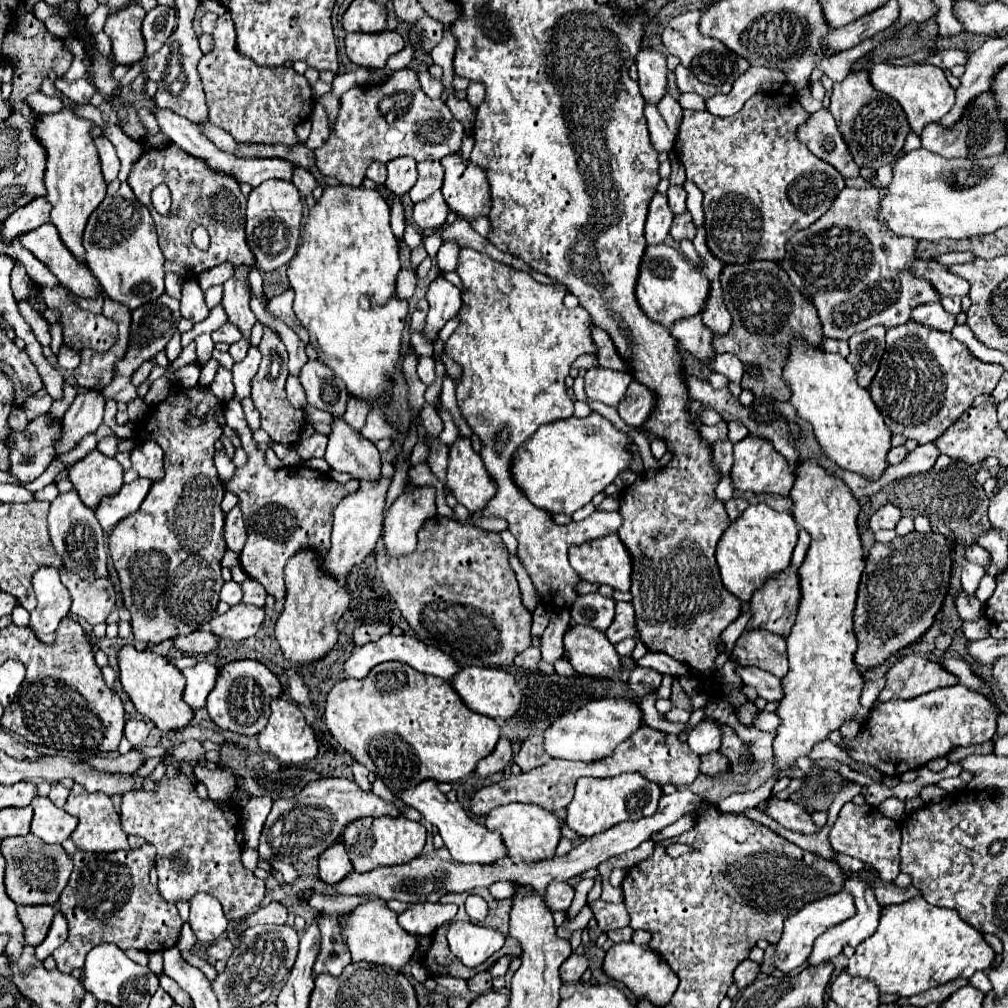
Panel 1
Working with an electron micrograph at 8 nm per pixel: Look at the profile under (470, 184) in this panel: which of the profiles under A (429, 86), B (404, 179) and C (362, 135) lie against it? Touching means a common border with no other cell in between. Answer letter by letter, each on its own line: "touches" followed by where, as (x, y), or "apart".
A: apart
B: apart
C: touches (448, 155)

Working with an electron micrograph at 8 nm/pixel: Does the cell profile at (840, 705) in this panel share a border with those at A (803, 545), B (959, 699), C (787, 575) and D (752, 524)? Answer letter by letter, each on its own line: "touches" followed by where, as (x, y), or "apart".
A: touches (810, 544)
B: touches (867, 717)
C: touches (797, 603)
D: touches (795, 520)

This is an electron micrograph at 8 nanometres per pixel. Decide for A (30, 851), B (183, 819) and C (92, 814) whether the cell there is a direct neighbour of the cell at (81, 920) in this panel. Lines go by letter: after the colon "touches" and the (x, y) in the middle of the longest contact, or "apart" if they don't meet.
A: touches (67, 881)
B: touches (163, 897)
C: touches (102, 852)

